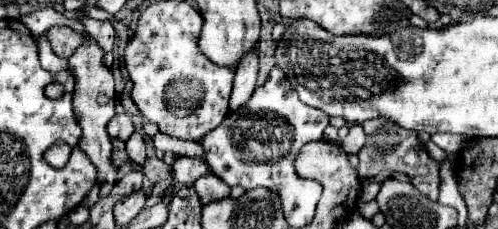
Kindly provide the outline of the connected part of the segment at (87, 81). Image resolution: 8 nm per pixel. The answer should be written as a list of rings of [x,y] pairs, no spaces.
[[[83,44],[75,50],[75,54],[69,58],[69,68],[75,72],[75,96],[73,96],[73,110],[77,114],[79,126],[83,130],[83,136],[79,140],[79,148],[89,156],[89,160],[95,164],[97,168],[97,184],[99,184],[99,194],[105,196],[109,194],[109,190],[113,188],[113,184],[117,182],[117,174],[119,168],[113,164],[111,160],[111,152],[113,152],[113,144],[111,138],[107,136],[107,122],[115,116],[115,88],[113,88],[113,74],[109,68],[103,66],[101,62],[103,58],[103,50],[95,44]]]

